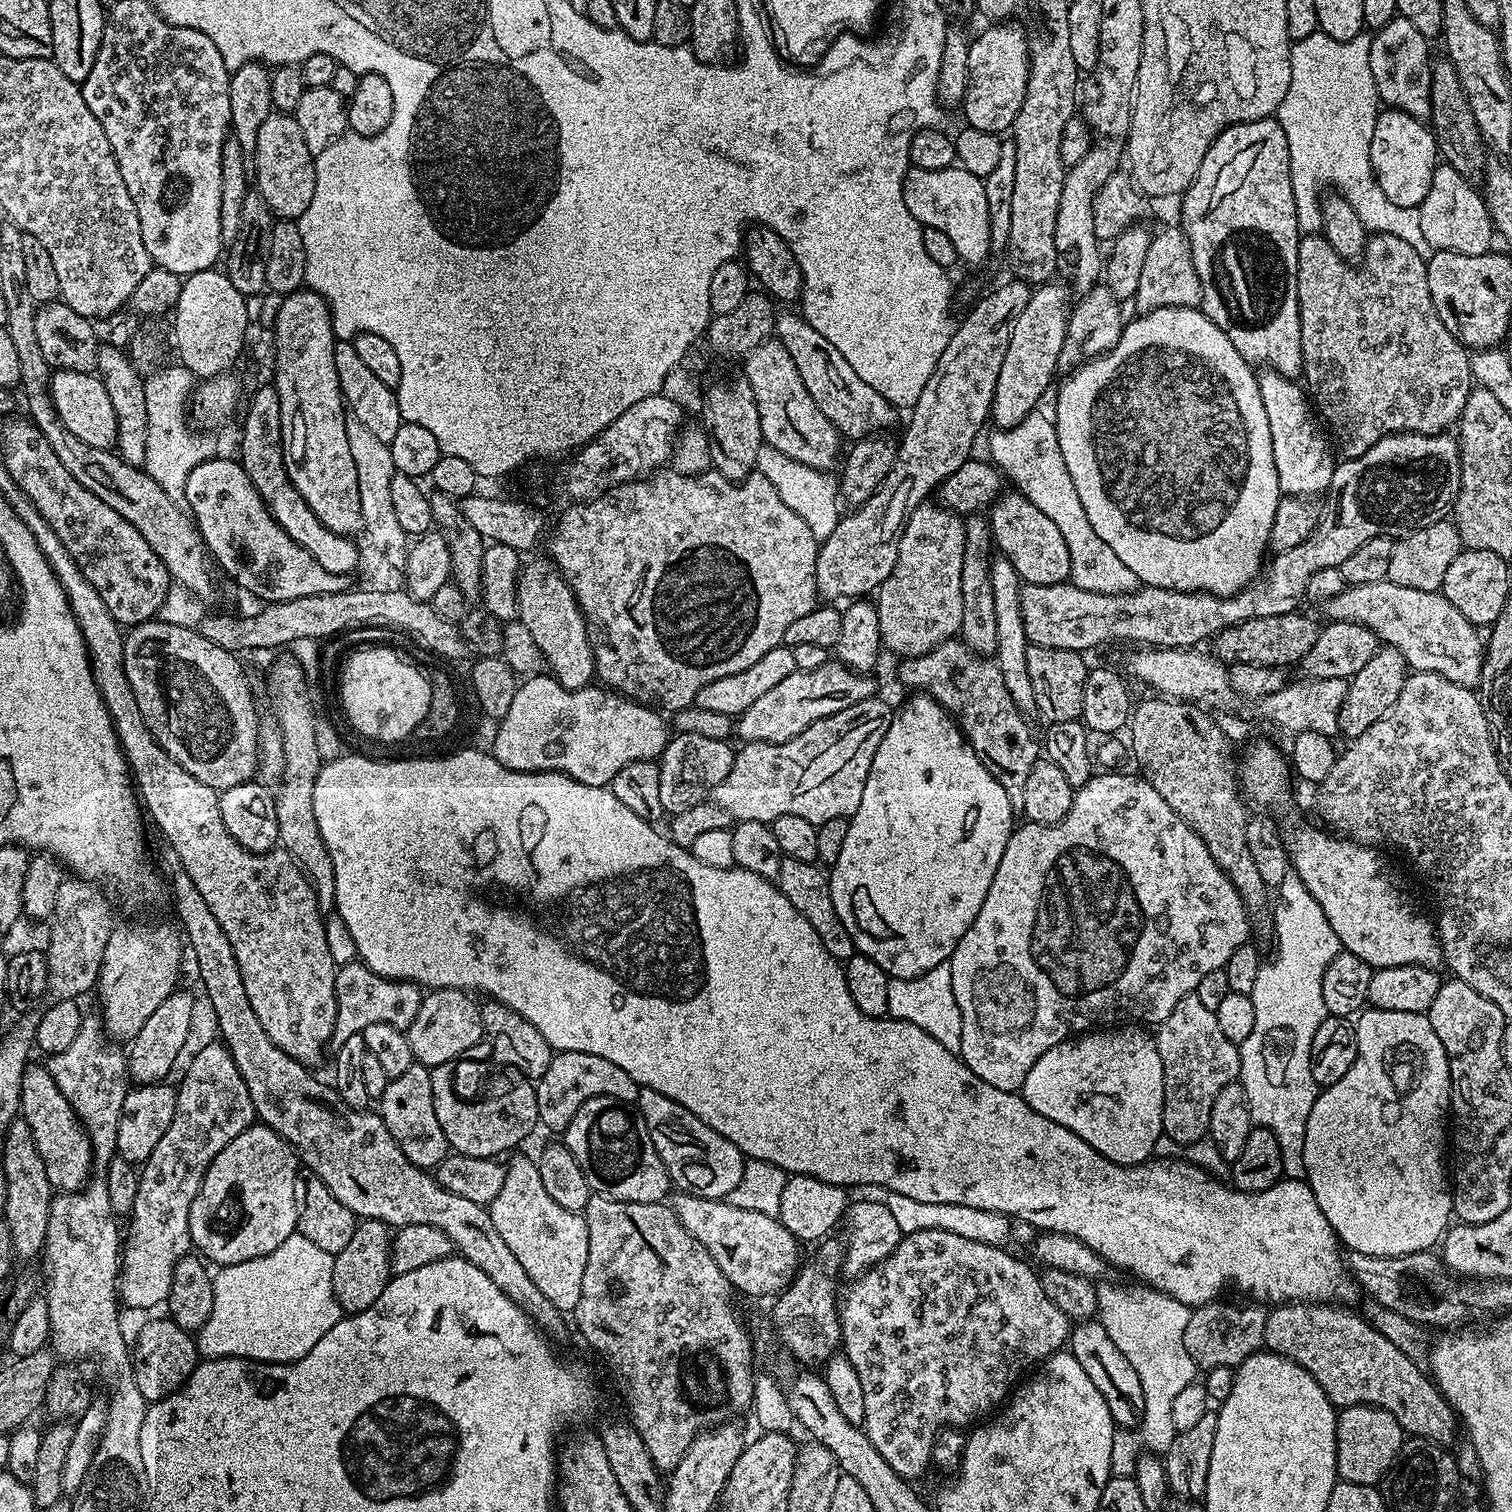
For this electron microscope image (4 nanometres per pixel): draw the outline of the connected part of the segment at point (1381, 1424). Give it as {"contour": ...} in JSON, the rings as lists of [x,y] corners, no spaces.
{"contour":[[[1369,1404],[1350,1406],[1339,1409],[1336,1418],[1336,1475],[1345,1484],[1379,1485],[1384,1475],[1392,1469],[1398,1454],[1402,1450],[1406,1433],[1402,1426],[1398,1426],[1398,1418],[1381,1408]]]}

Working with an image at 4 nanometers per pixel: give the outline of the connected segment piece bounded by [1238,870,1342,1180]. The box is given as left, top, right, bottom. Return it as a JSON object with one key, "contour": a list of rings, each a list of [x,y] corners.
{"contour":[[[1288,871],[1274,889],[1274,896],[1270,924],[1273,929],[1276,927],[1276,953],[1269,964],[1261,963],[1254,982],[1254,1030],[1238,1046],[1238,1083],[1244,1087],[1253,1125],[1270,1130],[1278,1138],[1284,1176],[1304,1180],[1302,1146],[1306,1142],[1306,1118],[1310,1118],[1318,1095],[1314,1074],[1310,1074],[1310,1042],[1314,1042],[1314,1030],[1322,1026],[1328,1015],[1326,1002],[1322,1002],[1322,974],[1326,974],[1326,966],[1334,962],[1342,949],[1330,918],[1326,918],[1322,906],[1318,906],[1314,894],[1306,890],[1306,882],[1296,872]]]}

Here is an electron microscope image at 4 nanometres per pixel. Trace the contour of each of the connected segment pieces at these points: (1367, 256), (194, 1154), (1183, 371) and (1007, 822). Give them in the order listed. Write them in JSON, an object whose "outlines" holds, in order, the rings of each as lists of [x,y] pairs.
{"outlines":[[[[1385,232],[1369,235],[1362,263],[1357,266],[1355,263],[1343,260],[1323,235],[1301,235],[1298,246],[1298,314],[1302,326],[1302,358],[1304,359],[1302,380],[1319,419],[1326,425],[1335,447],[1339,451],[1341,448],[1345,457],[1366,454],[1370,446],[1374,446],[1382,438],[1394,435],[1395,432],[1417,432],[1427,436],[1437,436],[1438,433],[1451,429],[1451,424],[1453,427],[1459,421],[1462,410],[1466,406],[1466,398],[1470,398],[1474,387],[1470,352],[1458,342],[1458,338],[1454,338],[1454,334],[1450,334],[1450,330],[1446,330],[1442,318],[1438,318],[1438,310],[1434,310],[1434,302],[1430,298],[1428,265],[1425,257],[1420,256],[1418,250],[1410,246],[1410,242],[1402,242],[1402,238],[1394,238],[1394,234]]],[[[223,1043],[208,1044],[205,1048],[200,1048],[196,1052],[196,1057],[188,1064],[188,1069],[184,1072],[180,1084],[176,1088],[176,1105],[174,1106],[174,1118],[170,1122],[166,1134],[162,1134],[162,1139],[158,1142],[158,1146],[154,1146],[154,1154],[150,1154],[150,1158],[145,1160],[139,1169],[140,1181],[138,1182],[138,1195],[134,1198],[134,1206],[130,1213],[130,1221],[128,1232],[126,1228],[126,1239],[122,1244],[122,1255],[120,1257],[120,1271],[118,1273],[118,1296],[121,1301],[124,1300],[132,1308],[152,1308],[155,1304],[163,1305],[170,1294],[170,1282],[174,1278],[174,1266],[178,1266],[178,1262],[184,1256],[189,1255],[192,1248],[192,1239],[190,1238],[190,1206],[194,1203],[194,1198],[198,1194],[198,1190],[202,1186],[202,1178],[206,1178],[206,1170],[210,1166],[210,1162],[218,1154],[222,1154],[222,1150],[230,1142],[234,1142],[234,1138],[238,1138],[238,1134],[242,1134],[242,1130],[251,1128],[257,1123],[257,1114],[254,1108],[254,1102],[251,1101],[250,1094],[247,1092],[246,1082],[241,1078],[238,1066],[235,1065],[234,1058],[228,1052]]],[[[1159,308],[1153,312],[1137,315],[1135,318],[1137,320],[1129,319],[1125,323],[1124,333],[1120,335],[1119,342],[1110,351],[1081,365],[1071,375],[1073,377],[1061,386],[1060,393],[1056,396],[1056,432],[1054,432],[1054,439],[1062,450],[1066,470],[1070,470],[1070,479],[1074,482],[1074,490],[1078,490],[1078,498],[1082,501],[1082,510],[1086,510],[1086,518],[1090,518],[1090,526],[1094,526],[1098,538],[1102,538],[1102,542],[1106,542],[1106,546],[1110,546],[1110,550],[1114,550],[1114,554],[1118,554],[1118,558],[1122,558],[1123,564],[1130,566],[1130,570],[1134,570],[1134,574],[1139,578],[1141,585],[1149,588],[1169,588],[1179,592],[1209,592],[1215,596],[1233,596],[1236,592],[1242,591],[1243,588],[1249,587],[1261,575],[1266,564],[1264,551],[1269,551],[1270,548],[1268,539],[1270,538],[1270,530],[1274,526],[1274,514],[1282,499],[1278,470],[1274,466],[1274,446],[1270,438],[1270,422],[1266,418],[1266,406],[1262,406],[1260,381],[1253,365],[1246,363],[1242,354],[1238,354],[1238,350],[1234,350],[1234,342],[1230,342],[1230,338],[1226,338],[1223,330],[1214,326],[1214,322],[1210,322],[1210,318],[1206,318],[1206,314],[1201,312],[1199,308]]],[[[913,696],[916,697],[906,701],[901,712],[899,709],[893,715],[890,730],[886,730],[886,738],[878,742],[874,762],[870,762],[870,774],[866,774],[866,790],[862,790],[862,802],[858,802],[858,810],[848,820],[844,845],[838,858],[830,865],[828,876],[830,898],[834,898],[834,910],[838,910],[838,918],[842,926],[846,926],[846,934],[850,934],[857,953],[878,962],[878,966],[882,966],[884,973],[893,980],[918,978],[926,974],[926,970],[934,970],[934,966],[946,964],[951,960],[958,942],[962,942],[962,934],[970,930],[974,918],[978,918],[978,910],[982,910],[982,902],[986,902],[990,882],[994,882],[994,874],[998,874],[998,862],[1002,862],[1002,854],[1006,854],[1006,842],[1014,831],[1014,809],[1010,798],[1006,798],[1006,790],[993,778],[990,770],[986,770],[978,754],[974,754],[955,720],[931,696]]]]}

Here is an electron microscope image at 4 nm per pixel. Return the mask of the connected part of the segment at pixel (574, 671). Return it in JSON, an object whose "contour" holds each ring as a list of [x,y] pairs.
{"contour":[[[543,559],[532,560],[529,564],[527,561],[521,567],[520,581],[518,582],[518,610],[516,611],[518,623],[526,626],[526,630],[530,630],[530,638],[534,638],[538,650],[544,655],[545,665],[562,687],[567,689],[585,688],[593,683],[596,670],[596,659],[592,653],[592,639],[588,637],[588,623],[584,620],[576,596],[570,590],[568,583],[564,581],[563,574],[558,571],[551,559]]]}

